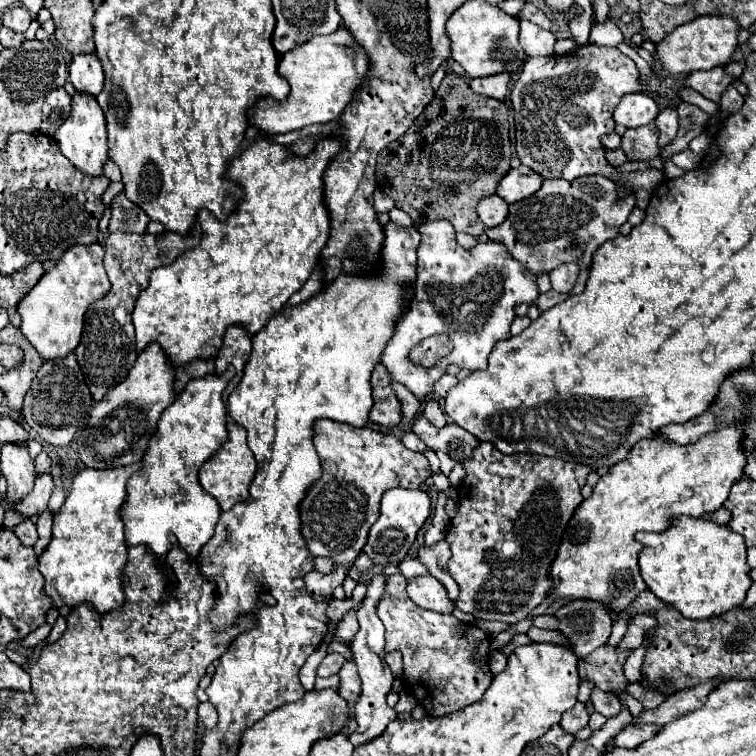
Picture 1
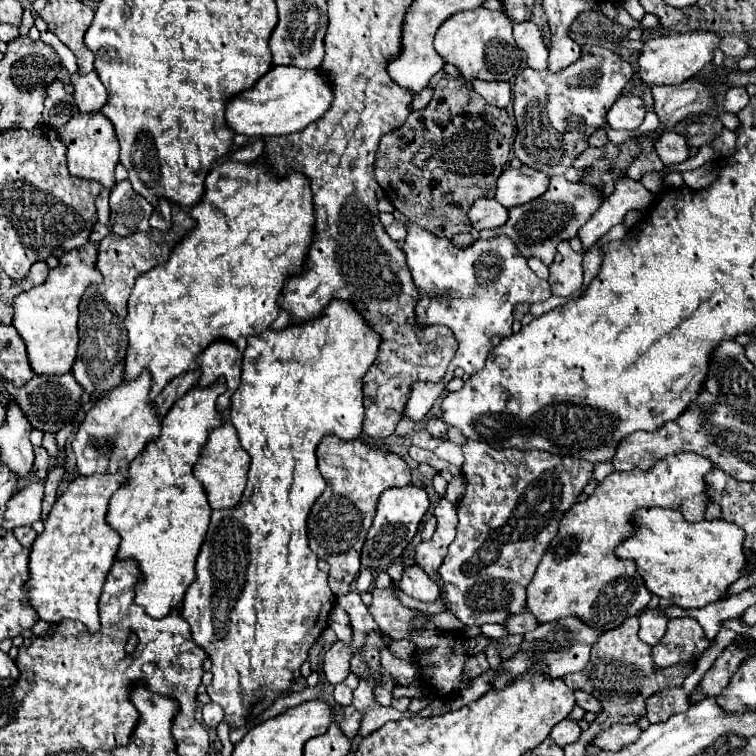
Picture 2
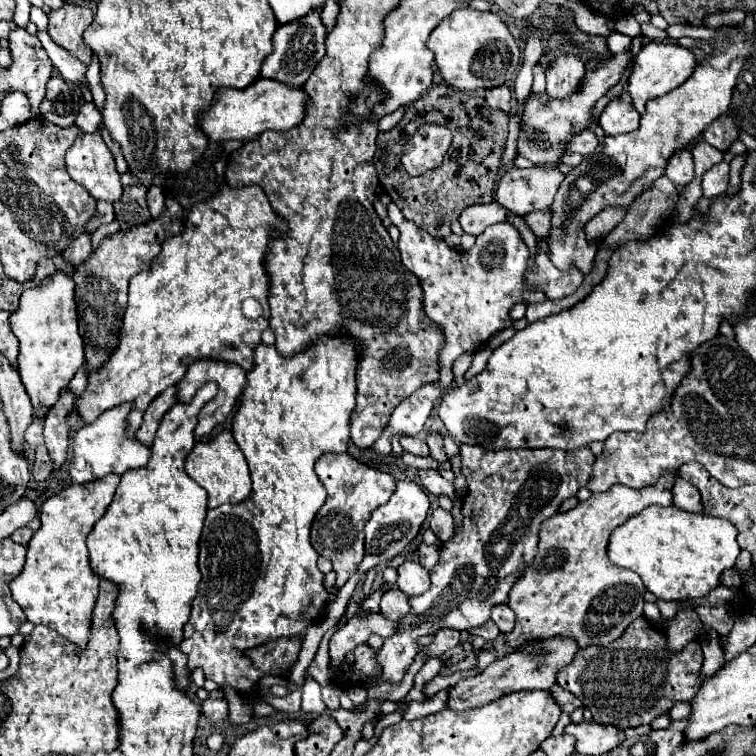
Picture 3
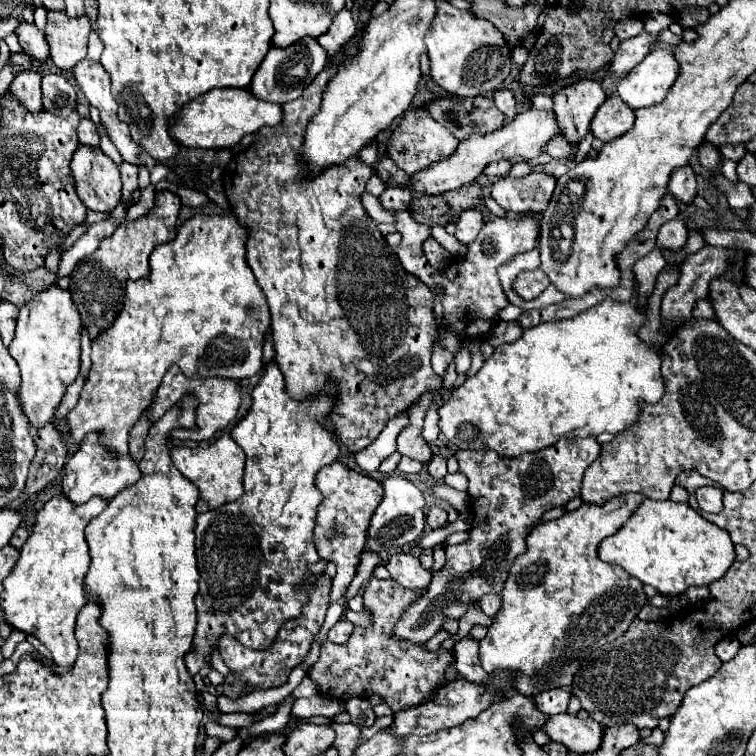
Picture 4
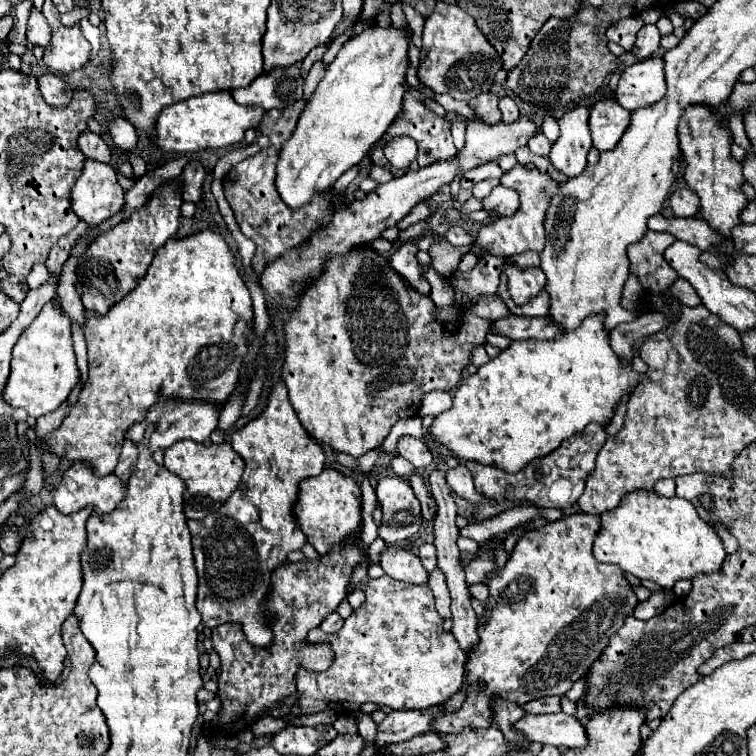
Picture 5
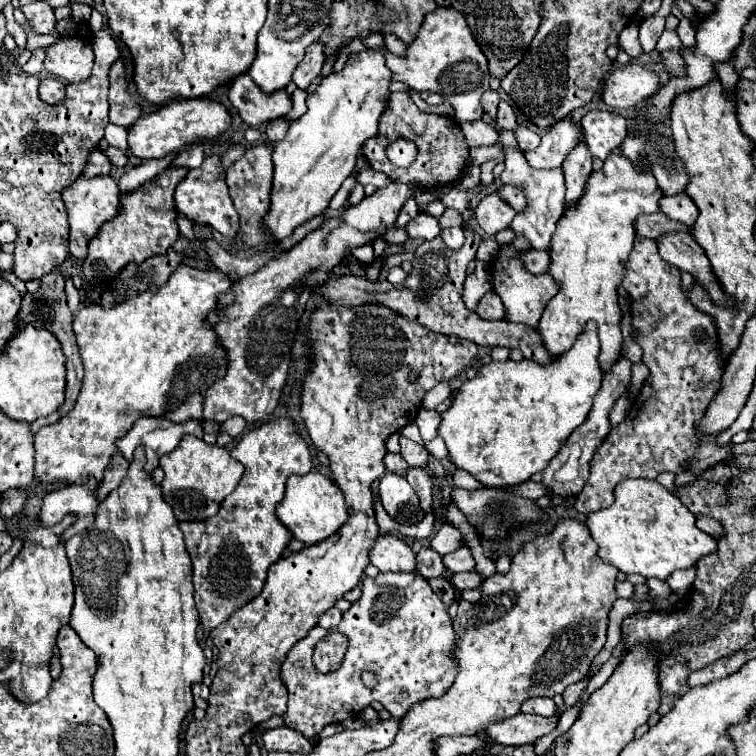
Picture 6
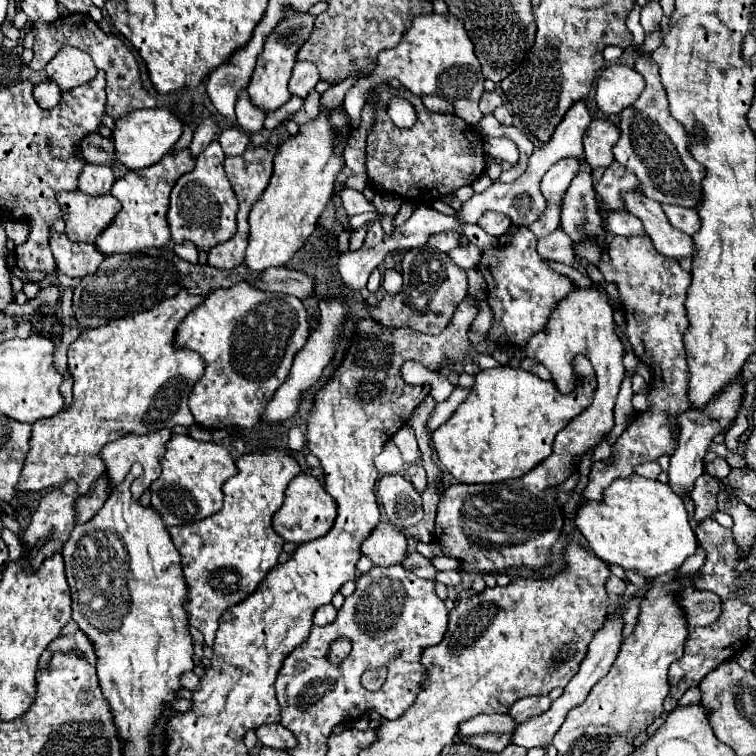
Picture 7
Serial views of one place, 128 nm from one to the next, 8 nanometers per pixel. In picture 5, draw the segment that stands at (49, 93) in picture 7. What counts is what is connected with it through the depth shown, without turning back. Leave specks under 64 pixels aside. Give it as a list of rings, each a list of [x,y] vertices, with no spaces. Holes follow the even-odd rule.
[[[44,74],[40,80],[40,92],[44,96],[44,100],[52,106],[66,106],[72,98],[72,88],[56,74]]]

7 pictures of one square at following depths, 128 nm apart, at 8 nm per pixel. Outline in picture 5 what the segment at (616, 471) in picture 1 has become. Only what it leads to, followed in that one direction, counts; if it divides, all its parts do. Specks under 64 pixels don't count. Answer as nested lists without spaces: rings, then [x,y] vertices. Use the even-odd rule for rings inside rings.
[[[570,514],[570,516],[564,516],[556,522],[548,522],[546,526],[538,528],[538,530],[532,530],[532,532],[526,532],[514,546],[514,552],[512,556],[508,558],[508,562],[504,564],[504,568],[486,582],[488,590],[490,590],[490,596],[484,600],[484,616],[486,616],[486,622],[484,624],[478,624],[478,646],[474,646],[468,654],[468,660],[466,660],[466,674],[464,674],[464,686],[462,686],[462,692],[466,694],[466,700],[464,704],[454,710],[454,712],[442,712],[438,714],[436,718],[432,718],[432,732],[442,732],[442,734],[460,734],[462,728],[470,728],[470,730],[480,730],[480,728],[490,728],[492,726],[492,718],[494,718],[494,712],[492,712],[492,702],[494,698],[504,698],[508,702],[514,702],[514,704],[520,704],[524,706],[526,702],[530,700],[536,700],[536,698],[544,698],[544,696],[564,696],[572,684],[582,678],[588,668],[592,666],[594,660],[600,658],[600,652],[604,652],[604,648],[608,646],[608,640],[612,638],[614,632],[618,632],[624,624],[624,618],[632,614],[634,606],[638,604],[638,598],[636,594],[632,592],[632,586],[626,582],[624,578],[624,572],[612,564],[602,564],[594,558],[592,554],[592,542],[596,538],[596,532],[600,530],[600,516],[590,516],[590,514]]]

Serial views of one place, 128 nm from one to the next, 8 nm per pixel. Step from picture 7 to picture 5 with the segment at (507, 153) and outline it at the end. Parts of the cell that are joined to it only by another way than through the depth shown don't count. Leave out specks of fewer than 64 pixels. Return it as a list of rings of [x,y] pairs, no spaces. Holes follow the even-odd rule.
[[[516,164],[510,172],[502,174],[500,184],[506,188],[512,188],[520,194],[520,208],[510,218],[498,218],[492,224],[482,226],[480,234],[476,238],[476,244],[484,246],[490,254],[504,254],[504,256],[522,254],[528,250],[542,252],[544,242],[546,242],[544,220],[546,220],[546,212],[548,212],[548,202],[552,200],[556,190],[560,190],[560,182],[554,180],[552,176],[540,172],[538,168],[526,168],[522,164]]]

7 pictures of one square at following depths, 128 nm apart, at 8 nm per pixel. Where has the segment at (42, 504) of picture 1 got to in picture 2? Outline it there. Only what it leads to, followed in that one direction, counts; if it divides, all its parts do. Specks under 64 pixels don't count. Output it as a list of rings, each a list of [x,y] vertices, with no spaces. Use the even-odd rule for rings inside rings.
[[[40,480],[30,482],[24,488],[20,488],[8,500],[2,528],[4,530],[14,530],[16,526],[28,526],[28,524],[40,520],[42,496],[44,496],[44,484]]]

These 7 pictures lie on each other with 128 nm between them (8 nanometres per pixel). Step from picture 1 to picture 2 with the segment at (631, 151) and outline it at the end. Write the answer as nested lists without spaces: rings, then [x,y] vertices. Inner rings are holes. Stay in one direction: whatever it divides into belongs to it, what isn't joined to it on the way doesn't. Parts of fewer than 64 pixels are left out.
[[[642,146],[642,156],[638,156],[638,160],[632,162],[632,168],[628,168],[628,178],[640,182],[640,178],[644,174],[648,174],[648,172],[662,174],[664,164],[656,156],[656,152],[654,150],[648,150],[648,148],[652,148],[652,146]]]

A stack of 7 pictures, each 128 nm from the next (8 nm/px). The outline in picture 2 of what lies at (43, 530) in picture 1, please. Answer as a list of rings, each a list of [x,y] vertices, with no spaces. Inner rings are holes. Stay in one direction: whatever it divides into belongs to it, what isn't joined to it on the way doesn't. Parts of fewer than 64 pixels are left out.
[[[54,464],[44,480],[44,500],[42,500],[42,520],[46,520],[54,500],[56,500],[56,488],[62,480],[62,474],[64,474],[64,464]]]

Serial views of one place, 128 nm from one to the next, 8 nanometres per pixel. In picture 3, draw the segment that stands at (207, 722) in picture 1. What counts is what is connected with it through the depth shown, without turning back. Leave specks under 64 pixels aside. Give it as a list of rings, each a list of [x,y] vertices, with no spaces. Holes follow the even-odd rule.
[[[206,698],[202,702],[202,712],[210,720],[224,720],[228,716],[228,700],[226,698]]]

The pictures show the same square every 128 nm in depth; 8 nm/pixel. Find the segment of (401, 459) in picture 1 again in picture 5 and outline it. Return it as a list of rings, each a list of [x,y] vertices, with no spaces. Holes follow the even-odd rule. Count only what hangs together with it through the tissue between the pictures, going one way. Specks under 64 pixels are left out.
[[[326,468],[318,476],[300,482],[298,502],[294,504],[294,516],[302,532],[306,534],[306,540],[318,550],[318,554],[326,554],[336,542],[344,542],[348,534],[360,526],[360,502],[360,486],[350,476],[342,476],[340,472]]]

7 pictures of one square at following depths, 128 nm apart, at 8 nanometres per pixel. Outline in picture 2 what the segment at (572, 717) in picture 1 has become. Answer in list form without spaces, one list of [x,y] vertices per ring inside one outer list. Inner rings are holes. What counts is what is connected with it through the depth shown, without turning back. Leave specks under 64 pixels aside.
[[[562,720],[562,722],[558,722],[558,724],[552,728],[550,738],[552,738],[560,748],[564,748],[564,746],[568,746],[568,744],[572,744],[572,742],[576,742],[576,740],[580,738],[580,728],[578,728],[578,724],[572,722],[572,720]]]

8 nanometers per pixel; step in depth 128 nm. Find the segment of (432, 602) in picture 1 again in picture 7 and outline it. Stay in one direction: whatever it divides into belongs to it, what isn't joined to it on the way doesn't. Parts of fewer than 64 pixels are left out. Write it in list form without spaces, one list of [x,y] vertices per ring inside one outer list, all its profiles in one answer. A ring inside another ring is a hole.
[[[378,522],[360,550],[376,566],[390,566],[406,558],[406,536],[394,524]]]

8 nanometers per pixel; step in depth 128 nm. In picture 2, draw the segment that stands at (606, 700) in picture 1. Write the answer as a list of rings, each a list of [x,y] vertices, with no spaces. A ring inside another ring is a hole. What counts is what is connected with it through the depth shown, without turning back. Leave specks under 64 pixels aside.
[[[574,692],[574,696],[576,696],[576,704],[578,704],[582,710],[594,712],[594,714],[600,710],[600,702],[598,702],[596,698],[590,698],[590,696],[584,694],[584,692]]]

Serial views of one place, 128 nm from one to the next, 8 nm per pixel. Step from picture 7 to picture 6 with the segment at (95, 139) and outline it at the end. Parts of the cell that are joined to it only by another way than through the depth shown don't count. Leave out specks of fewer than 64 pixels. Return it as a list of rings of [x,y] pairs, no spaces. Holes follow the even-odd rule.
[[[96,146],[98,150],[102,150],[106,156],[108,156],[108,160],[114,164],[114,166],[118,166],[118,168],[122,168],[124,164],[126,164],[126,152],[124,150],[120,150],[120,148],[114,148],[114,146],[108,146],[108,148],[100,148],[100,146]]]

